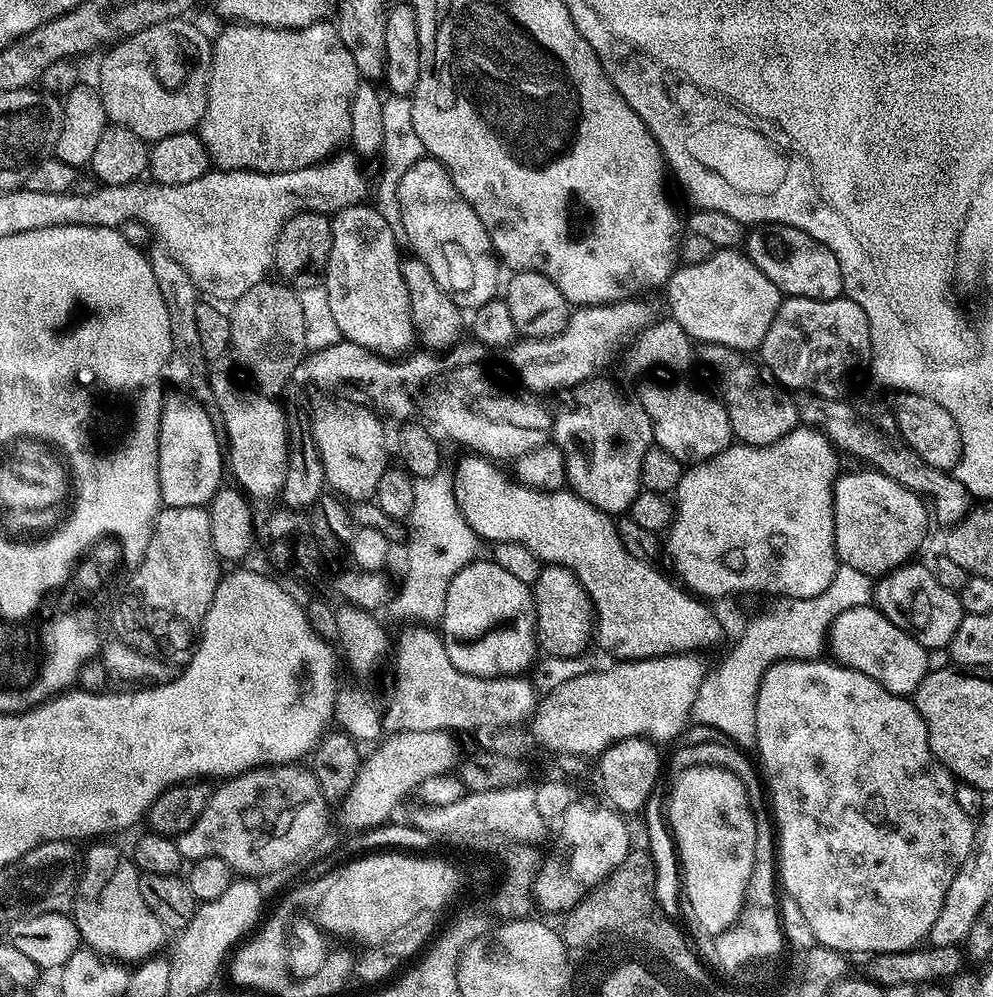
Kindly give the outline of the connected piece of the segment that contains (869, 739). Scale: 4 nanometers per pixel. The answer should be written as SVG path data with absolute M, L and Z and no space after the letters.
M823 658L815 660L784 660L772 664L760 683L756 695L756 742L760 748L762 776L766 781L766 792L770 797L770 812L774 817L774 828L778 833L778 880L788 891L788 896L800 907L808 928L817 945L825 949L847 954L847 952L911 952L916 944L934 926L942 910L944 892L956 876L958 859L971 857L972 845L976 842L976 824L958 806L957 781L948 769L937 762L936 755L928 745L926 722L918 714L911 699L896 696L886 690L874 678L842 664Z

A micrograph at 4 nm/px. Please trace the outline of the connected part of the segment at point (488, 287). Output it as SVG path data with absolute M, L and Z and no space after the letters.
M417 158L410 170L402 174L398 202L402 206L400 228L412 243L411 251L430 268L430 274L434 274L438 286L460 309L474 310L497 299L502 276L500 280L501 265L496 249L488 237L486 226L482 226L482 218L478 218L470 202L462 198L458 186L454 186L450 174L440 165L440 161Z

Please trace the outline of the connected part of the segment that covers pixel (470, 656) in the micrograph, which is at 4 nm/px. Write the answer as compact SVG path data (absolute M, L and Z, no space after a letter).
M477 558L462 570L458 570L458 574L454 574L446 590L442 627L442 639L446 646L446 654L450 654L450 662L454 662L458 670L471 676L519 677L533 667L538 656L536 602L533 589L518 582L518 578L513 578L508 571L502 570L502 566L498 566L490 558Z

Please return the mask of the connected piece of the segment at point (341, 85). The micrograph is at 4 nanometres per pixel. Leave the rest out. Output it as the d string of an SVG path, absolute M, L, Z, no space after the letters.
M232 22L227 25L229 28L221 34L220 37L215 37L212 45L212 69L208 72L208 101L206 102L206 110L204 116L200 119L198 125L198 135L200 141L206 146L208 151L209 161L217 169L220 170L243 170L245 172L293 172L294 170L302 170L310 167L311 164L319 164L327 161L341 147L340 143L347 141L351 137L350 130L350 106L354 98L354 90L361 84L360 75L358 74L358 66L354 66L354 58L350 58L350 50L346 50L346 46L342 46L342 38L336 33L335 27L331 23L321 22L318 24L311 24L305 28L267 28L262 24L249 24L245 22Z

